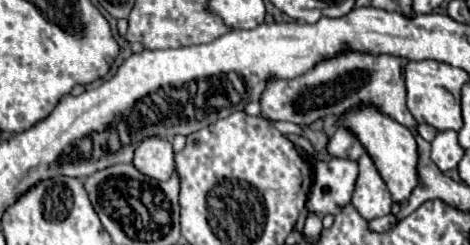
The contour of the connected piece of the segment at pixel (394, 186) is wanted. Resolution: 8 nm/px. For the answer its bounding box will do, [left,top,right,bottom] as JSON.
[339,102,419,204]

